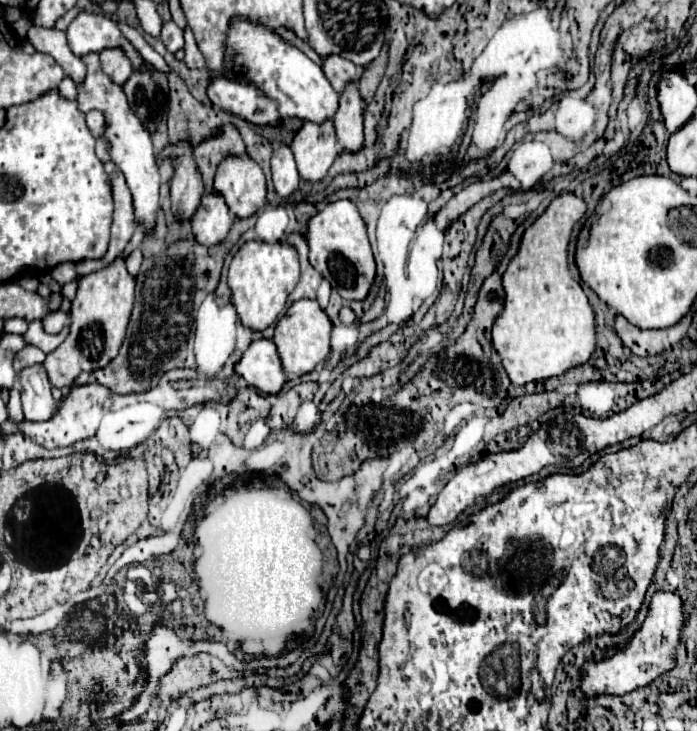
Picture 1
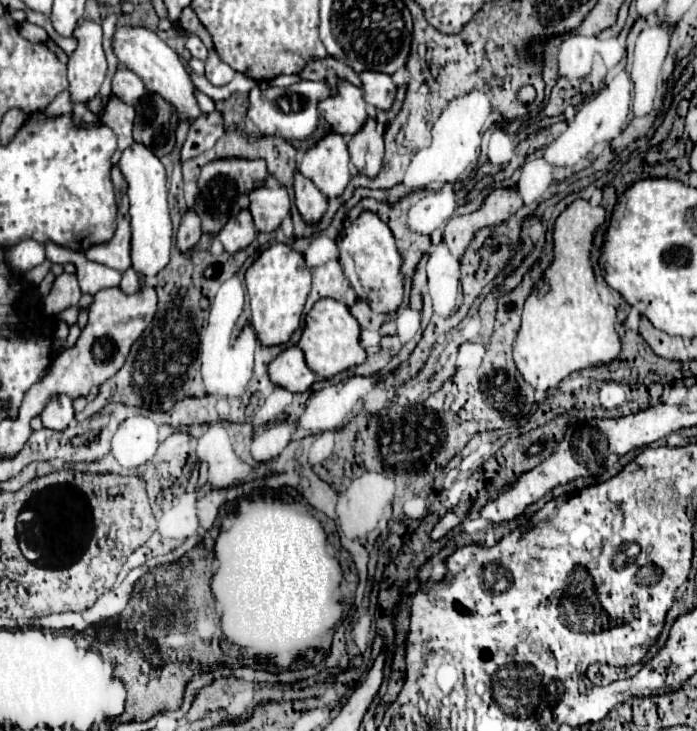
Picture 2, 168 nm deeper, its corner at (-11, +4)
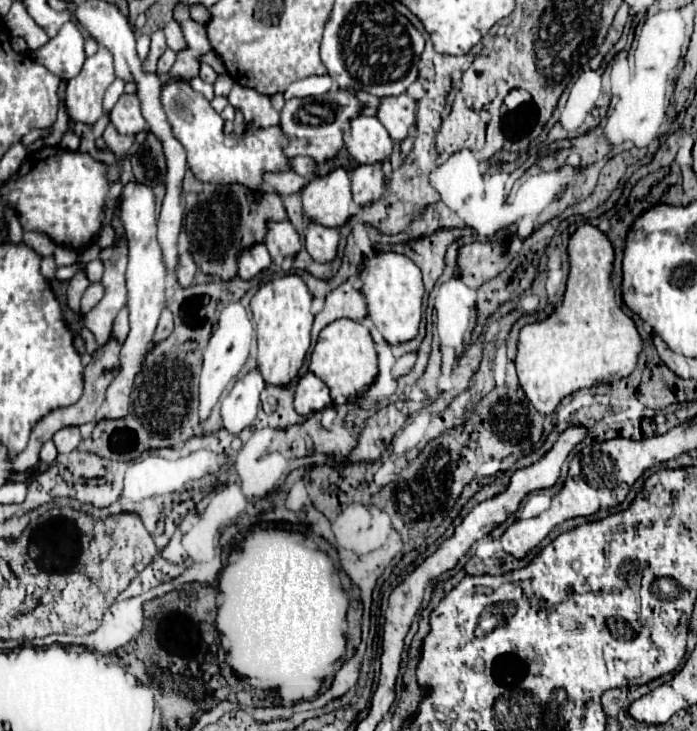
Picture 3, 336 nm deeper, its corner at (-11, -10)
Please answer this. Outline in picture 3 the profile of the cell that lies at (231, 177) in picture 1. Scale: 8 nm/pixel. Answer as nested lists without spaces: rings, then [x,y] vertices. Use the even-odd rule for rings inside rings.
[[[269,221],[267,223],[267,235],[265,245],[273,259],[295,255],[301,249],[299,233],[289,221]]]

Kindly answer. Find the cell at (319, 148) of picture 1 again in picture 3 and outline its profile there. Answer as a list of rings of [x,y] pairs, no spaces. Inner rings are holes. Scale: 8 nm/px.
[[[339,167],[325,177],[311,179],[303,189],[303,211],[327,227],[341,227],[355,211],[349,173]]]

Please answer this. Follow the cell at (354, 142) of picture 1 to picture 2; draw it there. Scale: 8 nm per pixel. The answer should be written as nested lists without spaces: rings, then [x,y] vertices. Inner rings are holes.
[[[369,119],[365,127],[347,139],[351,163],[361,175],[377,177],[383,163],[383,135],[377,131],[377,123]]]

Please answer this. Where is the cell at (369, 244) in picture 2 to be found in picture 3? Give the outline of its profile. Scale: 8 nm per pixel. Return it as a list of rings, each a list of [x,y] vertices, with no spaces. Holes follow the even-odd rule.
[[[379,251],[361,265],[361,293],[367,303],[367,315],[387,343],[403,343],[417,335],[421,323],[423,281],[419,267],[405,255],[395,251]]]

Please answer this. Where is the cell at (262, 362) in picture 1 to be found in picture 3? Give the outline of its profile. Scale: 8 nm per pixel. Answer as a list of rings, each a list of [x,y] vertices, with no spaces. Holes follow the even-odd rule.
[[[313,373],[301,375],[295,383],[295,395],[293,395],[295,411],[299,415],[305,415],[309,411],[319,411],[327,405],[331,405],[327,385],[319,377],[315,377]]]

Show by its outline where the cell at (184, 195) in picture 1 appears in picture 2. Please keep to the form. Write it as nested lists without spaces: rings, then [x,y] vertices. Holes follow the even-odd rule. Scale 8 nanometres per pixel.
[[[189,209],[185,213],[181,225],[179,225],[179,231],[177,231],[177,247],[183,253],[187,253],[187,251],[191,251],[197,245],[199,239],[201,239],[201,221],[195,215],[195,211]]]

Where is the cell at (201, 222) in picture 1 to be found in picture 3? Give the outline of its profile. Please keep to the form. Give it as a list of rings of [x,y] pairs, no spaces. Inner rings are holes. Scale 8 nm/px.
[[[253,243],[251,247],[241,249],[237,253],[237,275],[241,279],[251,279],[269,265],[271,265],[271,257],[263,243]]]

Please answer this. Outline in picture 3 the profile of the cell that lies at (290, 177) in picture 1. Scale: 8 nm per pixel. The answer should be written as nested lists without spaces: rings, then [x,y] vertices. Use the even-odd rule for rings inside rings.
[[[305,221],[305,249],[315,261],[331,261],[335,259],[339,241],[339,229],[319,225],[317,221]]]

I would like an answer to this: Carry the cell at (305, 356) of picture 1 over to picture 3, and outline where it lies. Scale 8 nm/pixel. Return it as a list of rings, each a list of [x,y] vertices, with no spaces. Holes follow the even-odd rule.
[[[337,319],[321,329],[317,345],[313,347],[309,371],[315,373],[331,393],[335,405],[345,405],[355,391],[369,385],[377,375],[377,353],[373,347],[371,333],[351,319]]]

